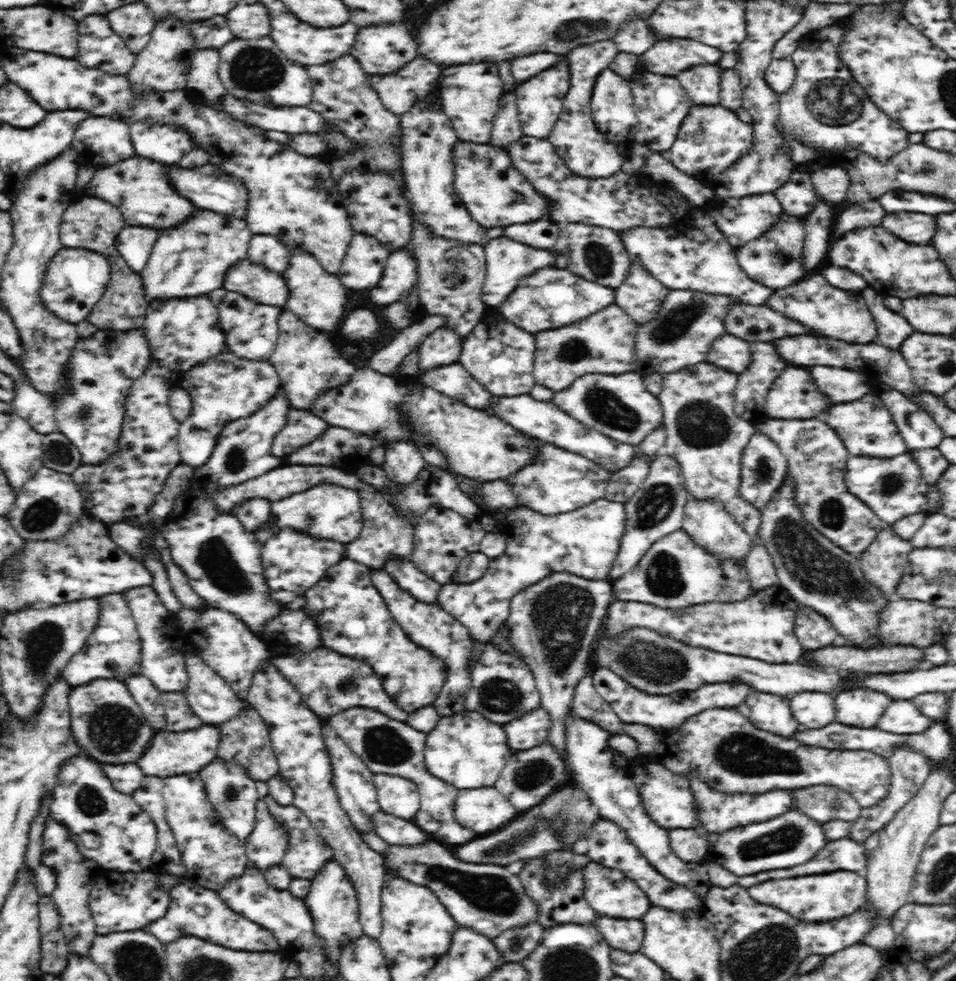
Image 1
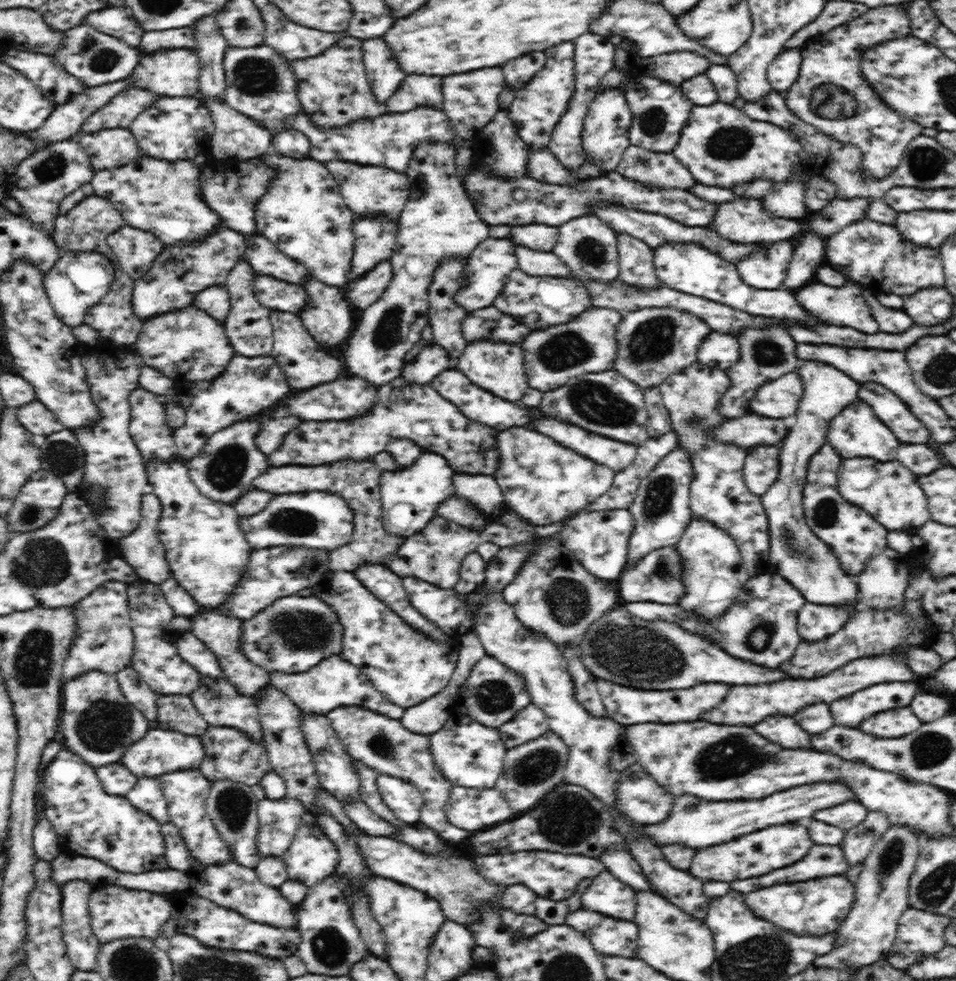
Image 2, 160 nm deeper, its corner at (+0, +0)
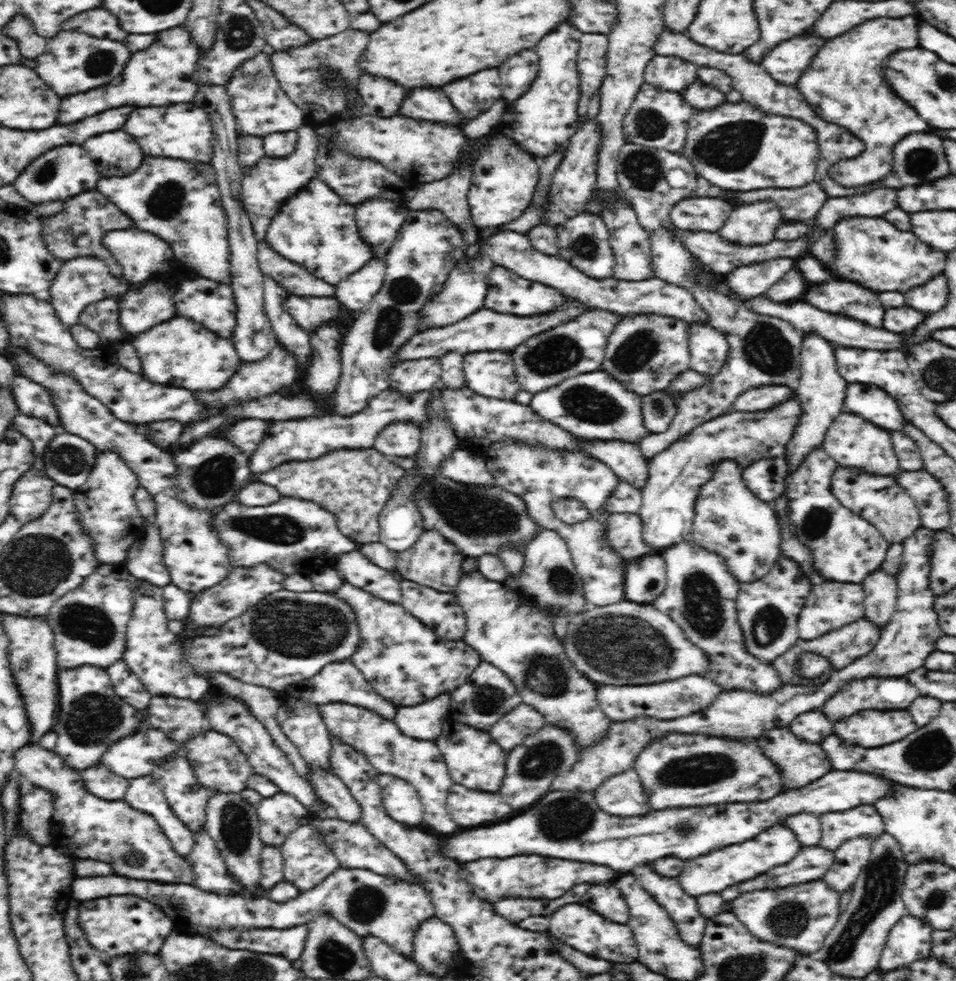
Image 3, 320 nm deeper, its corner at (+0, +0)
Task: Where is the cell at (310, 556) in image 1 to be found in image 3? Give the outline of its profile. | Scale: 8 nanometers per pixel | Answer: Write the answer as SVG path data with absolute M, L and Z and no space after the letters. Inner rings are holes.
M265 564L256 566L240 566L233 568L227 577L216 586L203 590L201 593L192 594L186 626L202 628L202 626L220 626L227 620L240 616L249 606L258 604L265 596L284 589L285 575Z

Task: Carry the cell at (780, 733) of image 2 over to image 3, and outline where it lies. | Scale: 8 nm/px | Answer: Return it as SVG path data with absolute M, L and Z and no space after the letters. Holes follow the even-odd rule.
M788 726L784 728L774 728L768 730L768 733L762 734L758 738L758 746L762 749L764 757L770 758L770 761L776 765L780 775L782 775L781 792L790 792L790 790L798 790L810 782L818 781L822 776L829 774L833 767L831 766L829 758L824 756L825 751L820 745L810 744L792 734Z

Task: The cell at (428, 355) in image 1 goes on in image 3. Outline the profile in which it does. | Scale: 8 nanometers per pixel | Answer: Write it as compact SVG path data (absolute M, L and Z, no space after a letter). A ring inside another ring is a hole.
M439 358L400 361L391 368L390 391L408 395L431 391L439 385L441 372Z

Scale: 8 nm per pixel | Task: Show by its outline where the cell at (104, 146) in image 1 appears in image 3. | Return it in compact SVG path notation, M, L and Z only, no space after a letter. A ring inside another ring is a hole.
M124 130L100 133L100 136L93 136L81 145L86 146L90 158L96 162L100 178L132 174L144 160L140 146Z

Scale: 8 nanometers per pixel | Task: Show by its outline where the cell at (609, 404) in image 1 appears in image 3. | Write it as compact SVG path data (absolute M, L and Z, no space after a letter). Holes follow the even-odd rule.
M598 370L566 378L558 386L534 394L530 408L568 430L574 436L587 440L614 440L639 444L651 432L644 426L642 416L643 396L626 390L611 374Z

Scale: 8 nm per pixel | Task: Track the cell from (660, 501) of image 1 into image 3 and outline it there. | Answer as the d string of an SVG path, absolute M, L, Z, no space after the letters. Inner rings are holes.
M792 394L786 402L762 412L734 411L710 419L655 454L648 460L648 480L640 490L642 506L637 513L642 519L642 537L646 545L661 551L688 539L698 490L712 478L718 462L733 460L746 468L762 458L785 458L786 444L790 442L800 416L802 404Z

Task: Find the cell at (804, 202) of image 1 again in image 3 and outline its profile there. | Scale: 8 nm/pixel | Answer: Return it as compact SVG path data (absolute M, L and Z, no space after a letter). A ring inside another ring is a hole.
M755 199L752 203L734 207L717 233L732 244L766 244L774 238L773 231L781 221L781 212L771 200Z

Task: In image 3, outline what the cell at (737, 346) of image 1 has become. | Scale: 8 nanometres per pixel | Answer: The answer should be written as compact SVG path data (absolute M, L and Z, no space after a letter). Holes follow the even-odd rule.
M694 322L690 323L688 348L690 368L698 374L715 375L726 362L729 344L712 326Z

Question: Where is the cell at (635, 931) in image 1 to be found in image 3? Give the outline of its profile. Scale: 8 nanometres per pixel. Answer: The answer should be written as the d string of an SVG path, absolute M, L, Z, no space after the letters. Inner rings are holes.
M580 904L562 906L548 918L550 918L550 932L563 943L584 954L593 955L611 963L630 964L638 960L638 948L636 948L632 930L626 924L614 924Z

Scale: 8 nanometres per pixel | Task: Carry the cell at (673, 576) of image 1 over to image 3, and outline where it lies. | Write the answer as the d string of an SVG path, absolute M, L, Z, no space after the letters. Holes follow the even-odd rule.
M659 552L628 562L624 578L625 600L640 604L654 602L654 598L666 588L666 569Z

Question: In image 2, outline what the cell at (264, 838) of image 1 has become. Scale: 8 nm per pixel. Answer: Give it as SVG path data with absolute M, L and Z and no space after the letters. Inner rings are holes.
M294 798L259 802L257 815L259 831L256 847L261 857L281 857L292 844L295 834L303 824L302 816L308 811Z

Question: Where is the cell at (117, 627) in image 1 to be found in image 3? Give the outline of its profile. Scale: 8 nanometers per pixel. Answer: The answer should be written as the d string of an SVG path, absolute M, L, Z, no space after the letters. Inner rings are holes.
M101 563L74 590L58 598L43 617L54 633L57 664L62 669L84 665L103 669L123 658L126 648L127 624L134 608L134 589L137 582L124 572L122 563Z

